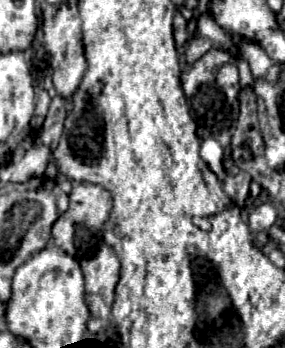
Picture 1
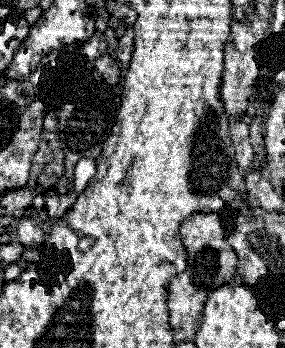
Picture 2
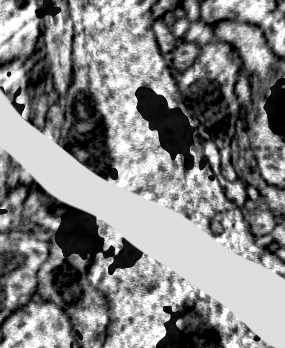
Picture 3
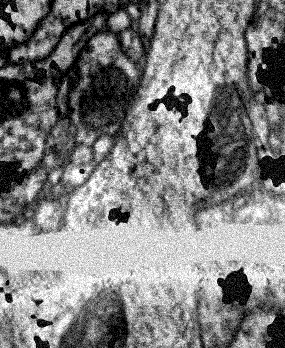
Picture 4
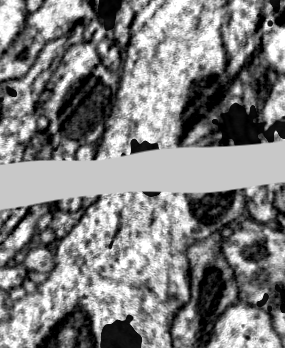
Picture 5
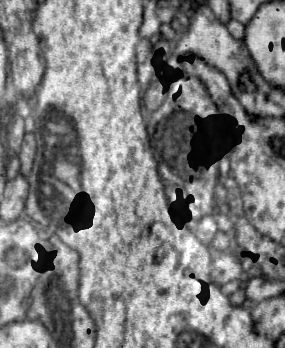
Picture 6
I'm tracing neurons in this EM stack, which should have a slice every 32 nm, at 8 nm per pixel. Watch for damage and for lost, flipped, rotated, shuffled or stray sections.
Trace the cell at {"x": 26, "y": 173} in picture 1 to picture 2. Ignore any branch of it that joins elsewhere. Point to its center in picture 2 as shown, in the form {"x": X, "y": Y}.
{"x": 260, "y": 193}

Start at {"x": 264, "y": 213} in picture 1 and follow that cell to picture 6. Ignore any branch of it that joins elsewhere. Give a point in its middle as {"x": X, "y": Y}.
{"x": 227, "y": 267}

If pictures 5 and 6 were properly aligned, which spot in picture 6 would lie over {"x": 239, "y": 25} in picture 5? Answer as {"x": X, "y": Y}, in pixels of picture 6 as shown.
{"x": 27, "y": 63}

